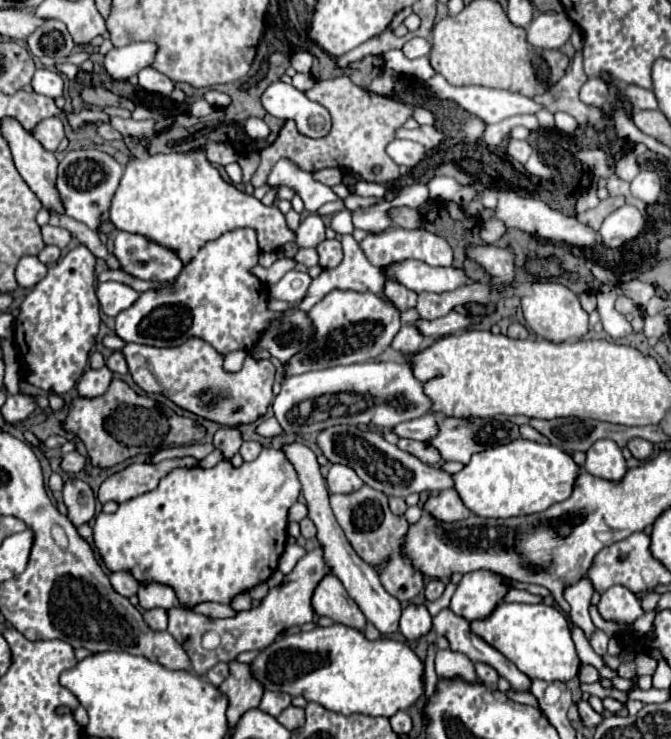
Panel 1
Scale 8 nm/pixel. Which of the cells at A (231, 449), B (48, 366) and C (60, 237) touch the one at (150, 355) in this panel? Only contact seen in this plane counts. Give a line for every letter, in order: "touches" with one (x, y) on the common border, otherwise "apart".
A: touches (230, 427)
B: apart
C: apart

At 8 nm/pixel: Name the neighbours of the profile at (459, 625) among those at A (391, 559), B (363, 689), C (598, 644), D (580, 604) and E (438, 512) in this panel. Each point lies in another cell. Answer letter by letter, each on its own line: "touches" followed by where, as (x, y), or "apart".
A: apart
B: apart
C: apart
D: apart
E: apart

